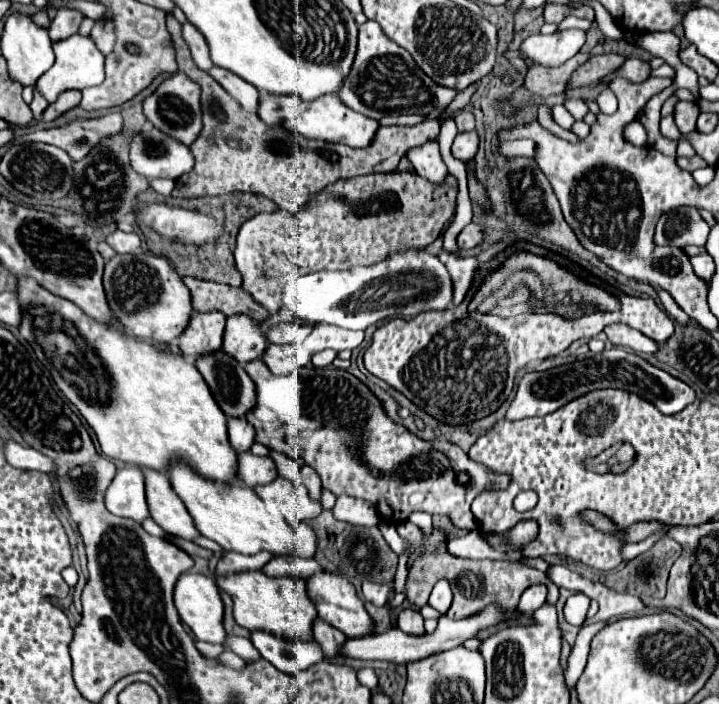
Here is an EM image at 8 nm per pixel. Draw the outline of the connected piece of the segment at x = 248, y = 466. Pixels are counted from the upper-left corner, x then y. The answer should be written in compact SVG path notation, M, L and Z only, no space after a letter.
M247 451L237 459L237 479L247 487L267 485L277 479L277 469L271 457L257 457Z

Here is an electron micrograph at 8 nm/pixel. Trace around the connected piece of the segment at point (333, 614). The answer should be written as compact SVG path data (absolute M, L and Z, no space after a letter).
M321 571L321 573L315 573L309 579L305 579L305 591L309 593L309 599L313 601L317 615L323 621L329 621L339 631L343 631L347 637L363 637L363 635L373 633L371 617L365 611L363 601L357 597L357 591L349 579L345 579L337 573L331 573L331 571Z

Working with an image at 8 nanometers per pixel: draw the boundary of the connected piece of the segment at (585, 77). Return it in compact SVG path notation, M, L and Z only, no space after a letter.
M617 53L593 55L585 65L581 65L581 67L573 73L571 83L569 83L569 89L571 89L571 87L583 87L583 85L597 83L597 81L605 79L607 75L615 73L623 63L625 63L625 57L623 57L623 55L617 55Z

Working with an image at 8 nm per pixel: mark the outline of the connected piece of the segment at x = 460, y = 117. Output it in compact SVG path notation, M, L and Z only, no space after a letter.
M459 111L457 113L457 131L471 131L475 129L475 117L469 111Z

